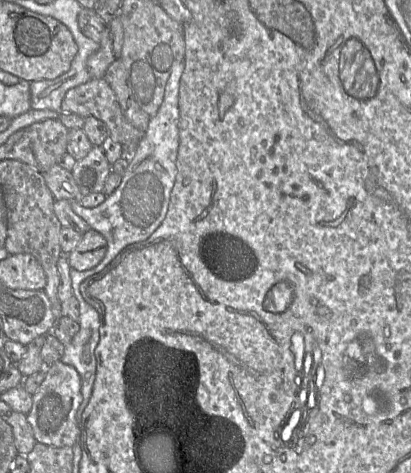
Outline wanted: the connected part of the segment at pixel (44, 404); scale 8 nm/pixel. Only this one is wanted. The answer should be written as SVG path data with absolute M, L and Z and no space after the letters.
M57 361L45 367L45 378L32 395L32 407L26 415L35 440L55 447L72 447L75 443L79 443L80 427L77 411L81 402L81 378L73 366Z

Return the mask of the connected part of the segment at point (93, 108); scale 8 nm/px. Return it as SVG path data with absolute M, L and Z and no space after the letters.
M104 77L90 79L69 89L62 101L61 110L83 118L93 116L104 122L112 140L122 145L124 155L125 148L136 150L145 134L127 121L114 91Z

